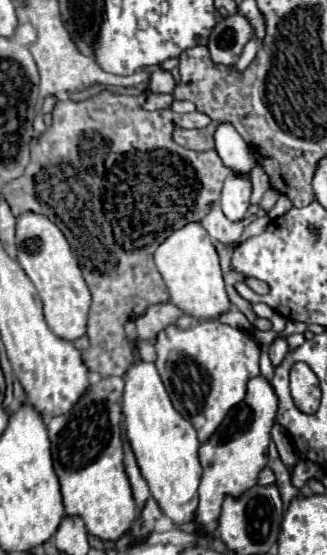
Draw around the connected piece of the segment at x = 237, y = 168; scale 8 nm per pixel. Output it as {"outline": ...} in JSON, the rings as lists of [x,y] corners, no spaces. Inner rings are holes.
{"outline":[[[220,124],[216,128],[216,152],[222,158],[224,166],[234,174],[250,176],[254,168],[252,148],[242,140],[242,136],[234,130],[232,124]]]}

